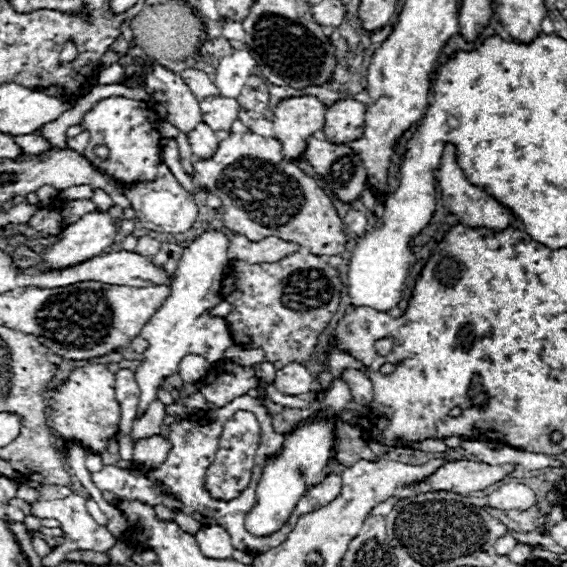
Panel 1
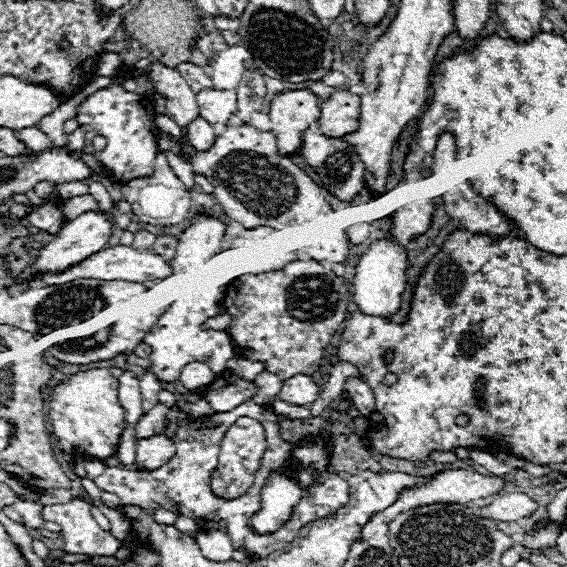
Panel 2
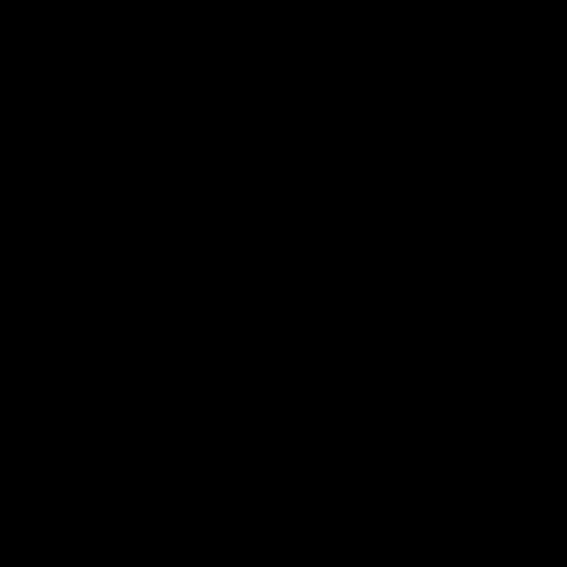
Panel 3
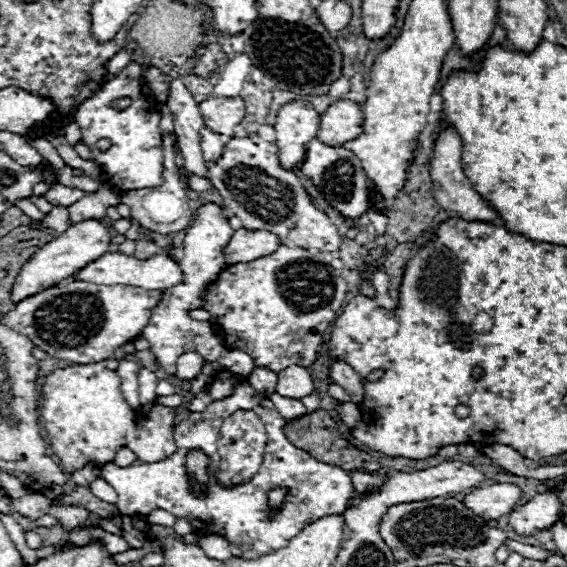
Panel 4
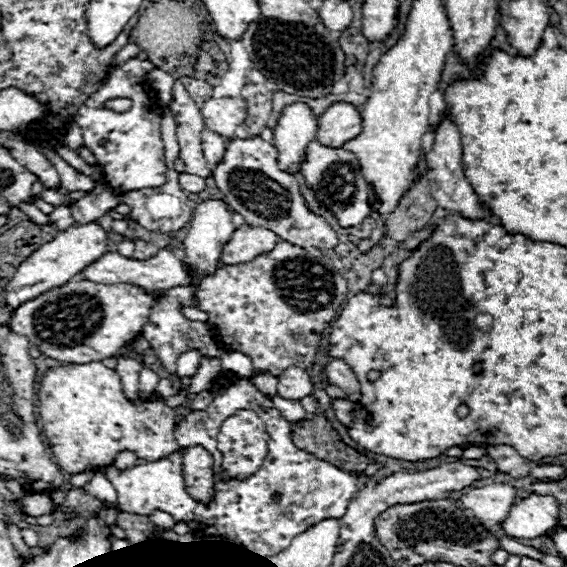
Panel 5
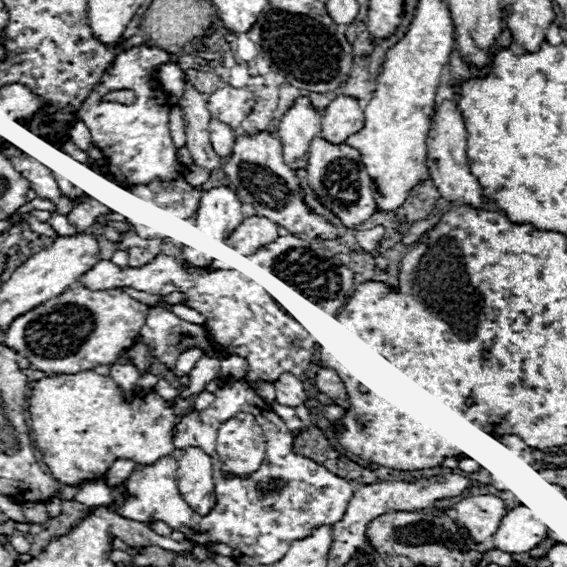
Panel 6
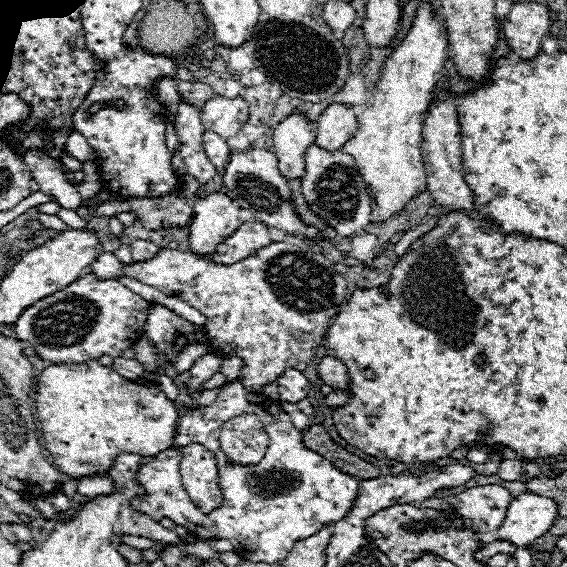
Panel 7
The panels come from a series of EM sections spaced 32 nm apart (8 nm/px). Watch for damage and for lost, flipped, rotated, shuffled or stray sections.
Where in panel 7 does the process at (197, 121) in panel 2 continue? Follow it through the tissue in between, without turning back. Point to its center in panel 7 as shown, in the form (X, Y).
(218, 151)

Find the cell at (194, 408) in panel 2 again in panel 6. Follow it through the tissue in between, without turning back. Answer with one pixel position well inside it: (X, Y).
(203, 400)

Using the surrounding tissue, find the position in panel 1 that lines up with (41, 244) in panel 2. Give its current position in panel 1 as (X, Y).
(42, 246)

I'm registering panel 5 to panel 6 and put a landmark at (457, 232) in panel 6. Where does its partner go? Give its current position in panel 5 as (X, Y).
(451, 241)

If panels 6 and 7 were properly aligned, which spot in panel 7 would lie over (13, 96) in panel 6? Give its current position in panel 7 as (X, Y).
(9, 103)

